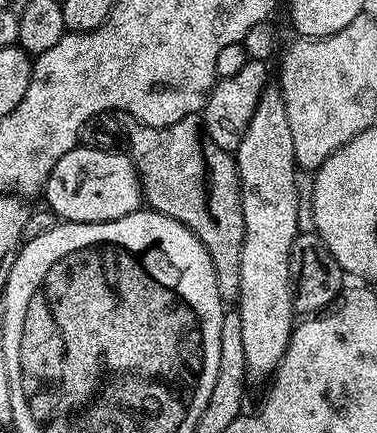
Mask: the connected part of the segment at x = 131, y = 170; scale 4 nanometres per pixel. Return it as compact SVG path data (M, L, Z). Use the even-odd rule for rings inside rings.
M78 145L70 153L66 153L66 157L62 157L58 165L54 165L42 195L43 198L48 198L47 210L52 211L57 220L66 223L105 223L114 221L118 217L126 217L130 213L141 210L142 207L140 178L131 158L120 151L90 149L83 145Z

